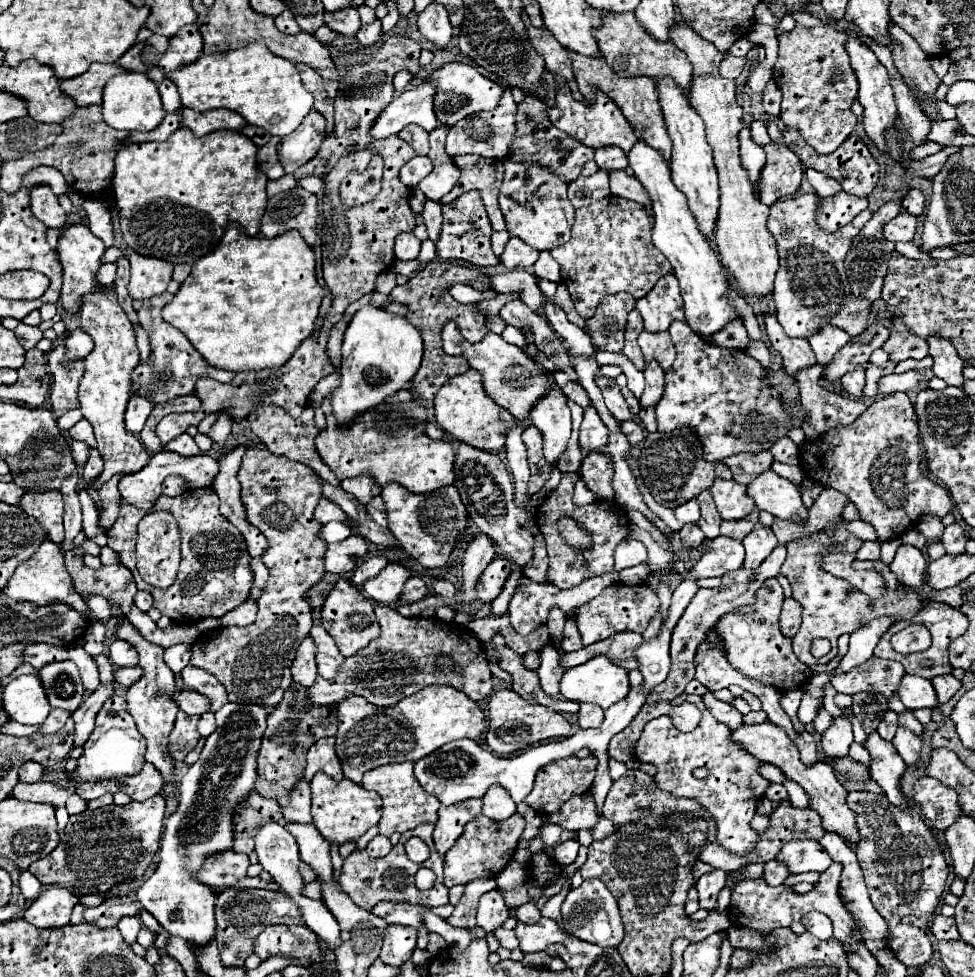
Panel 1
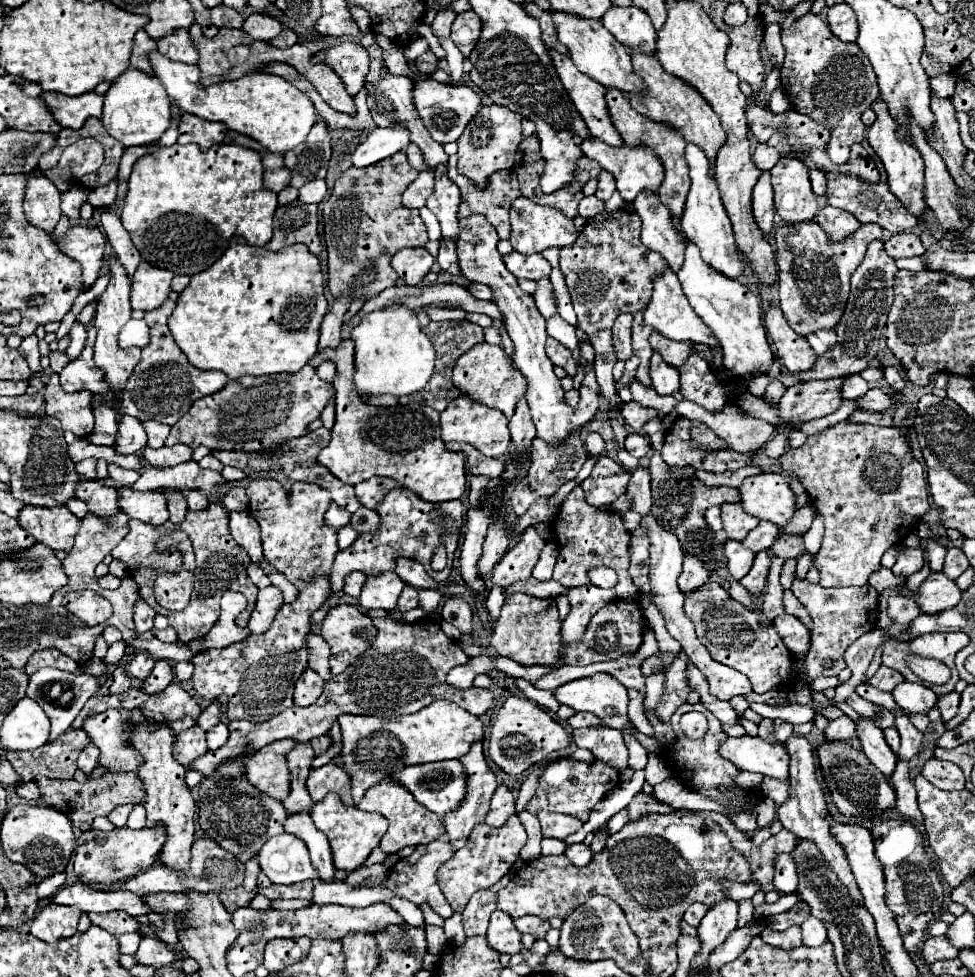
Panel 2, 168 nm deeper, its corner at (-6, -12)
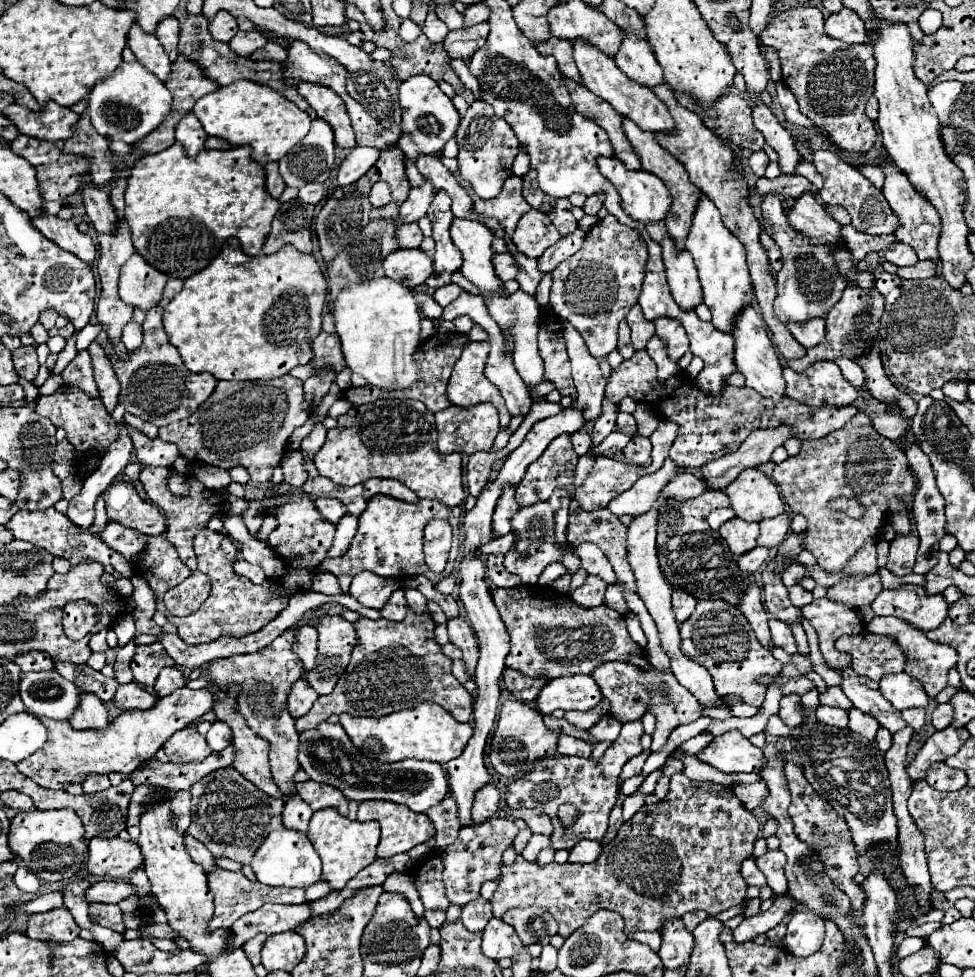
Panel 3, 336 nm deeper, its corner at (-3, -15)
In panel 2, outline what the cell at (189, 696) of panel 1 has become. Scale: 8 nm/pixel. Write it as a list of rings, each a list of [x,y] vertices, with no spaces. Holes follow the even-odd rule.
[[[170,684],[164,692],[160,692],[160,694],[146,694],[144,690],[140,690],[140,688],[128,688],[126,692],[122,692],[122,694],[108,694],[108,696],[92,696],[88,702],[86,702],[86,706],[82,708],[82,712],[78,714],[78,718],[74,720],[74,728],[82,728],[82,722],[84,722],[84,718],[88,718],[88,714],[90,712],[104,712],[106,708],[116,708],[116,710],[134,710],[134,708],[138,708],[148,720],[156,720],[156,722],[176,722],[176,720],[180,720],[182,716],[192,716],[192,718],[198,718],[200,716],[200,706],[198,706],[198,702],[196,702],[196,698],[192,698],[180,684]]]

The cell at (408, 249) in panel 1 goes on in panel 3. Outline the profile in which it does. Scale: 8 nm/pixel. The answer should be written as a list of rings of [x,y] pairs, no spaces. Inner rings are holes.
[[[397,249],[383,259],[383,269],[389,279],[415,289],[433,273],[433,261],[421,249]]]

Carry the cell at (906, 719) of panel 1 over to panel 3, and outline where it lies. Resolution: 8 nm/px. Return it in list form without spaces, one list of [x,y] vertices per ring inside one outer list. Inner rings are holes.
[[[905,709],[903,719],[907,721],[909,727],[913,727],[915,731],[921,731],[921,727],[925,723],[925,709]]]

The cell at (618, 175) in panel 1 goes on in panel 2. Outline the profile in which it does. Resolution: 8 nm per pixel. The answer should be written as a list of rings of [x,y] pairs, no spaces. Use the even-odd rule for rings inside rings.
[[[638,196],[634,202],[636,212],[642,218],[642,242],[650,250],[660,252],[672,272],[678,272],[684,264],[686,240],[672,224],[668,208],[660,204],[658,196]]]

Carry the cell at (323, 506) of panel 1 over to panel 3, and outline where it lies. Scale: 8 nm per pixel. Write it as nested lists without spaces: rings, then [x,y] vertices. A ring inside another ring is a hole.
[[[315,499],[315,503],[317,503],[317,509],[321,511],[321,515],[333,525],[337,525],[339,519],[347,513],[345,505],[337,499]]]

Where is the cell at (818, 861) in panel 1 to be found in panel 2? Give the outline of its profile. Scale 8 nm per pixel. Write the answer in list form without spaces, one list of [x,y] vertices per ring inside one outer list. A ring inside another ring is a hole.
[[[778,854],[774,858],[774,888],[780,894],[792,894],[796,892],[798,876],[796,876],[796,864],[790,854]]]

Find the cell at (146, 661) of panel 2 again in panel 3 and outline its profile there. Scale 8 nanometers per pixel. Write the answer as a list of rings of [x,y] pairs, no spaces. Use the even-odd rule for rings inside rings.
[[[161,643],[153,645],[137,645],[135,657],[131,661],[131,671],[135,681],[143,687],[153,687],[159,671],[167,665],[175,665],[175,661],[165,653]]]

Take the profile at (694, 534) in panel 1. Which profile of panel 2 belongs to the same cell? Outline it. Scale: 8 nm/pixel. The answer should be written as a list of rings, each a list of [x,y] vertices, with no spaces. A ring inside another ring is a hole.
[[[684,556],[684,570],[678,578],[678,588],[686,596],[702,588],[708,582],[708,578],[710,578],[708,570],[700,564],[700,560],[696,560],[696,556]]]

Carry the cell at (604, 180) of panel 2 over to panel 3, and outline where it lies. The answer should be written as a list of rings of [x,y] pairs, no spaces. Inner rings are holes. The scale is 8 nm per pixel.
[[[591,195],[587,197],[583,209],[587,215],[597,215],[597,211],[603,207],[603,201],[605,201],[605,195]]]

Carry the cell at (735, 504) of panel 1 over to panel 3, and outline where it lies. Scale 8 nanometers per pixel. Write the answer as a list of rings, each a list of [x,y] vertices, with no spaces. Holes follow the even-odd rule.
[[[733,517],[719,527],[719,533],[727,541],[731,553],[741,555],[755,547],[755,539],[759,537],[759,523],[747,523],[739,517]]]

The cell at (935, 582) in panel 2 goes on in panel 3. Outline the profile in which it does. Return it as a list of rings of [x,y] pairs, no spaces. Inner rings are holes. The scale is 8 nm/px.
[[[901,585],[897,589],[883,589],[877,599],[871,603],[871,609],[875,615],[895,615],[899,619],[909,621],[913,627],[921,631],[929,631],[939,627],[949,611],[949,603],[943,595],[925,595],[925,587],[917,585]]]

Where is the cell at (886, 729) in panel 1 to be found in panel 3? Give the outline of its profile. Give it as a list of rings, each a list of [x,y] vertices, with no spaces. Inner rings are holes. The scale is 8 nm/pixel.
[[[879,729],[877,731],[877,739],[875,739],[875,743],[877,743],[877,749],[881,751],[881,753],[885,753],[889,747],[891,747],[891,741],[893,741],[893,737],[891,737],[891,733],[887,731],[887,729]]]

